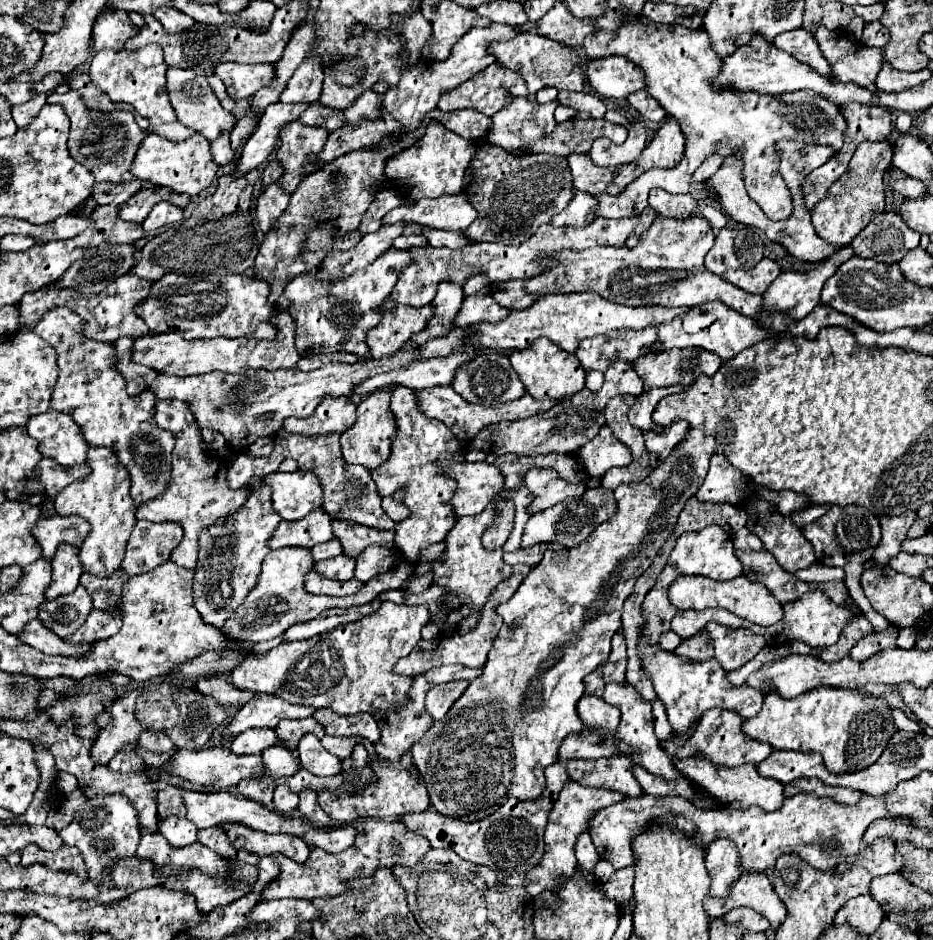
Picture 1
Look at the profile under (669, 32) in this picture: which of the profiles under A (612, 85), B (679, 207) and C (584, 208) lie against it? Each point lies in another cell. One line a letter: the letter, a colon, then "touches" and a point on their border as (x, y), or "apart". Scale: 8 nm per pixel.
A: touches (628, 60)
B: touches (666, 192)
C: touches (595, 206)

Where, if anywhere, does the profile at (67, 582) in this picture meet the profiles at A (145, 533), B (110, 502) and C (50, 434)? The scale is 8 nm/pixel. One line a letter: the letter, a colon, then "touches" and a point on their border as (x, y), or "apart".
A: apart
B: touches (79, 560)
C: apart

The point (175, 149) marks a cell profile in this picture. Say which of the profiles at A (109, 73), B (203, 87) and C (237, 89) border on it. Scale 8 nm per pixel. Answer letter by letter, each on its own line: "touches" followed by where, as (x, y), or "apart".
A: touches (171, 140)
B: touches (203, 136)
C: apart

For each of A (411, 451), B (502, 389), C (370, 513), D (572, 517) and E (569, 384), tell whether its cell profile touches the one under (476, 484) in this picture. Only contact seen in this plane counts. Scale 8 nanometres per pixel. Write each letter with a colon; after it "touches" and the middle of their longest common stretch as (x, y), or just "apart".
A: touches (453, 481)
B: apart
C: apart
D: apart
E: apart

